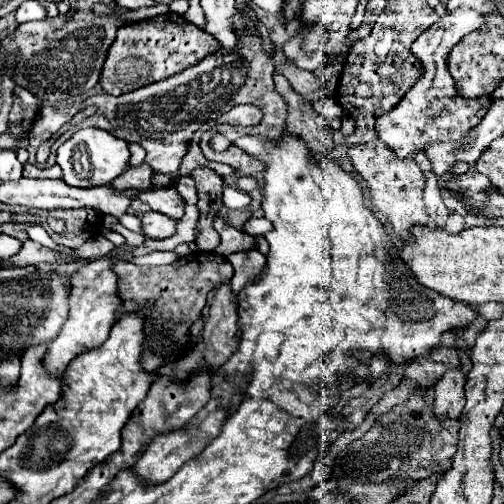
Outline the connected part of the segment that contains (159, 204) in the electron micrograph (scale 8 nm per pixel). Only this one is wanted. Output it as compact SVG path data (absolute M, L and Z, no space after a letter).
M164 187L158 191L144 191L138 195L142 203L146 203L152 211L164 213L170 219L180 219L184 215L184 199L174 187Z

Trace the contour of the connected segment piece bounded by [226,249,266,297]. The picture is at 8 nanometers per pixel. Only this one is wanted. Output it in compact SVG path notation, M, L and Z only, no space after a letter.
M250 249L250 251L238 251L238 253L232 253L226 257L232 267L234 267L234 277L230 281L230 289L232 289L232 295L236 297L246 285L254 283L256 277L264 271L264 263L266 263L266 257L258 251L258 249Z

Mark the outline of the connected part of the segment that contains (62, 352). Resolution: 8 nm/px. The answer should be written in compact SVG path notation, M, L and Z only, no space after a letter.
M96 259L84 265L84 269L72 273L68 319L62 325L60 335L50 343L50 347L46 349L46 355L42 357L42 365L52 377L60 377L64 369L70 365L70 361L80 353L100 347L106 341L112 325L116 323L116 311L122 307L122 299L116 295L118 279L110 267L112 267L112 261Z

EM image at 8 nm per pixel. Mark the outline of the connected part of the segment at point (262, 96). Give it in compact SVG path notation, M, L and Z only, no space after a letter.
M244 35L238 39L238 51L236 55L210 55L202 59L198 65L172 75L164 81L140 87L136 91L124 93L120 97L114 95L96 95L86 101L86 105L96 105L96 113L86 119L86 125L96 125L98 129L104 129L112 133L114 137L130 143L138 143L146 149L146 163L156 171L156 173L176 173L180 169L180 161L184 153L188 151L192 133L212 121L218 119L224 111L230 111L234 105L256 105L262 109L264 117L260 125L252 128L242 129L242 127L230 127L230 125L216 125L212 131L214 133L224 133L226 139L230 141L230 147L224 153L216 153L210 149L208 141L202 143L202 153L210 161L222 161L226 165L232 165L238 173L242 175L252 175L258 177L264 171L264 163L258 161L258 157L252 157L242 151L236 145L238 137L251 135L266 139L266 141L278 141L284 129L284 119L286 119L286 103L284 99L274 91L274 65L272 57L264 55L260 51L262 39L256 35Z

